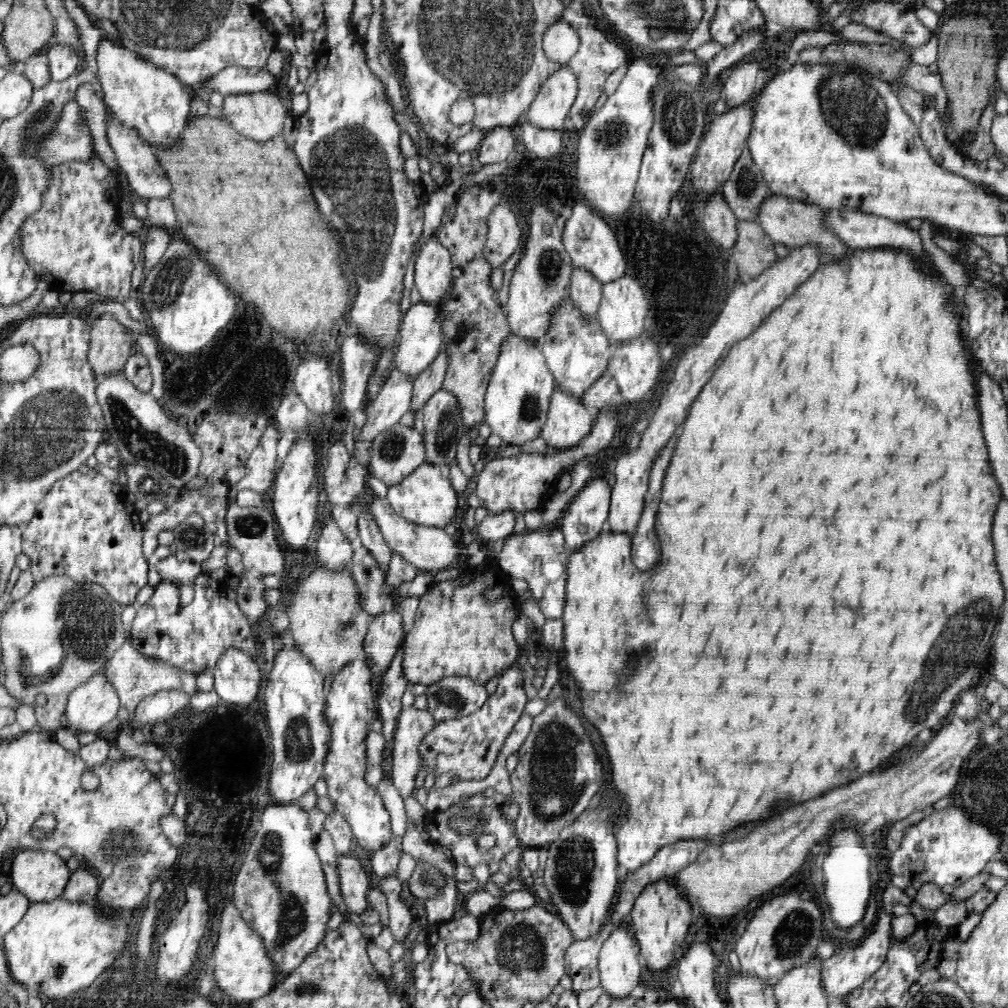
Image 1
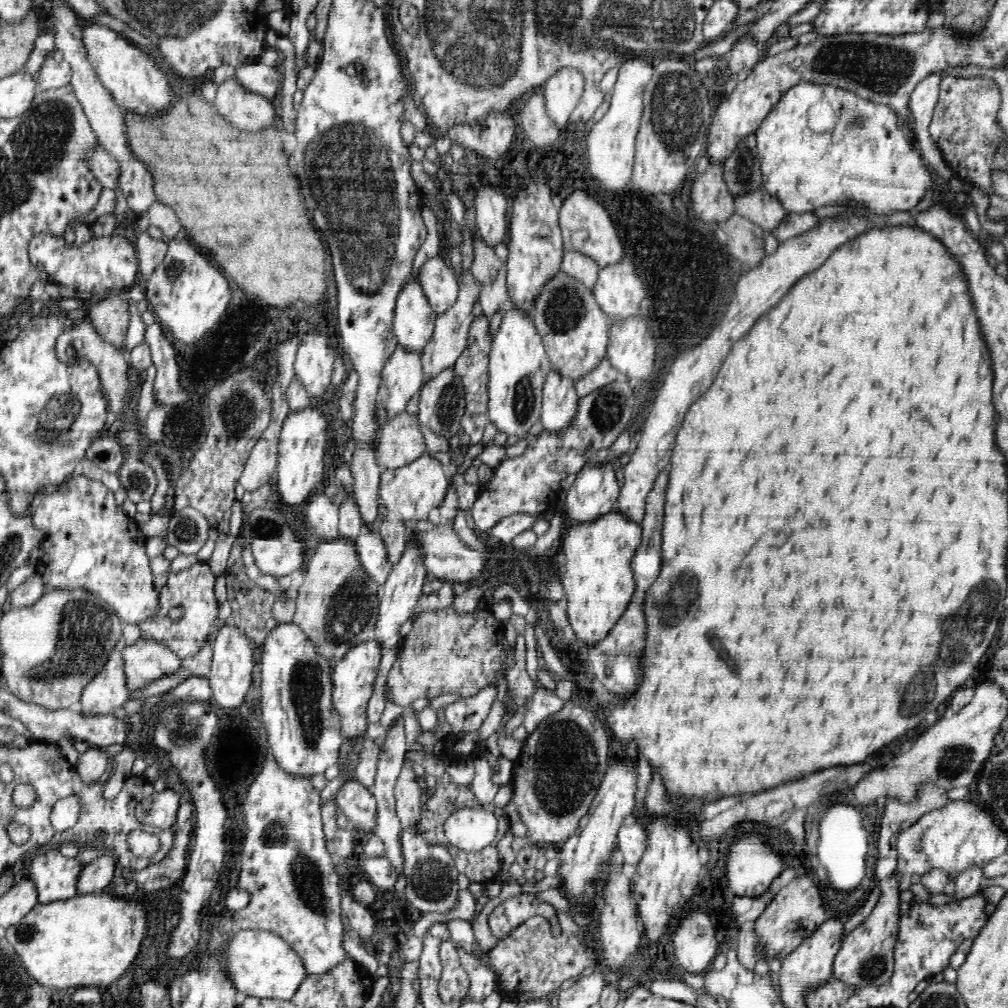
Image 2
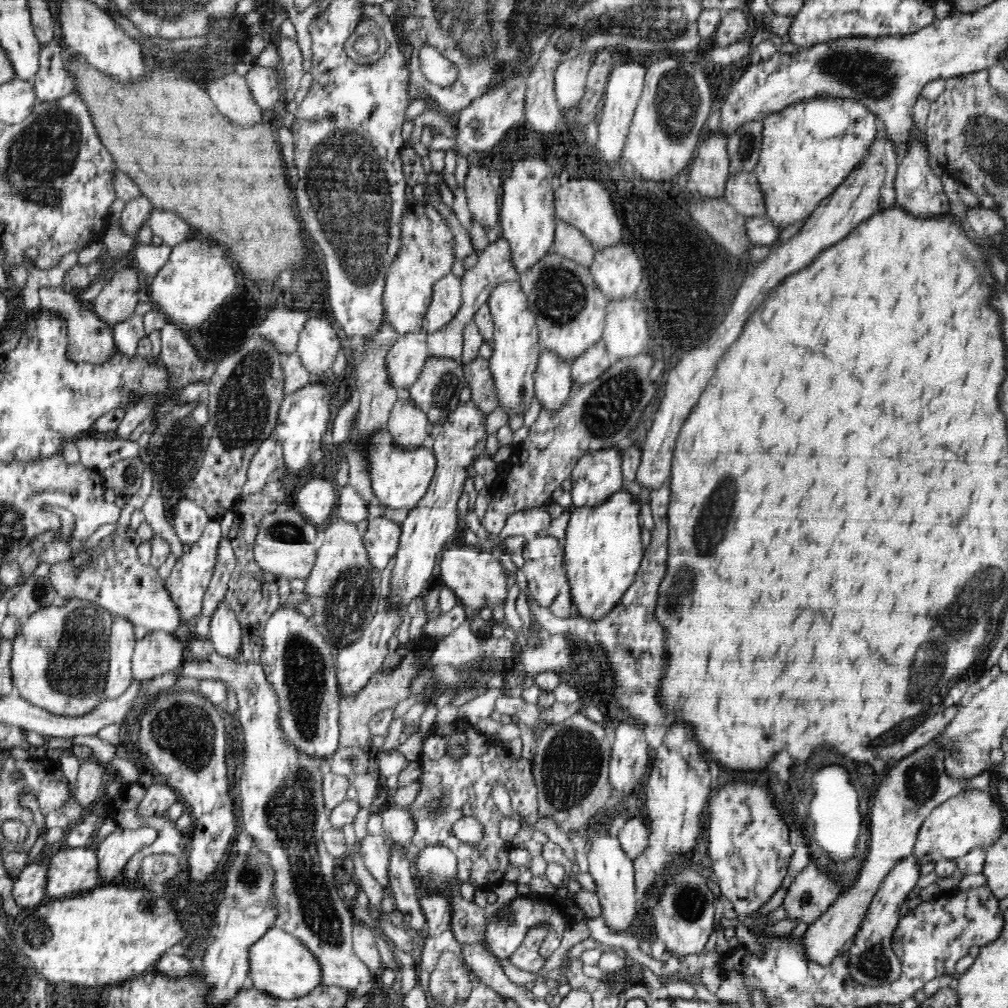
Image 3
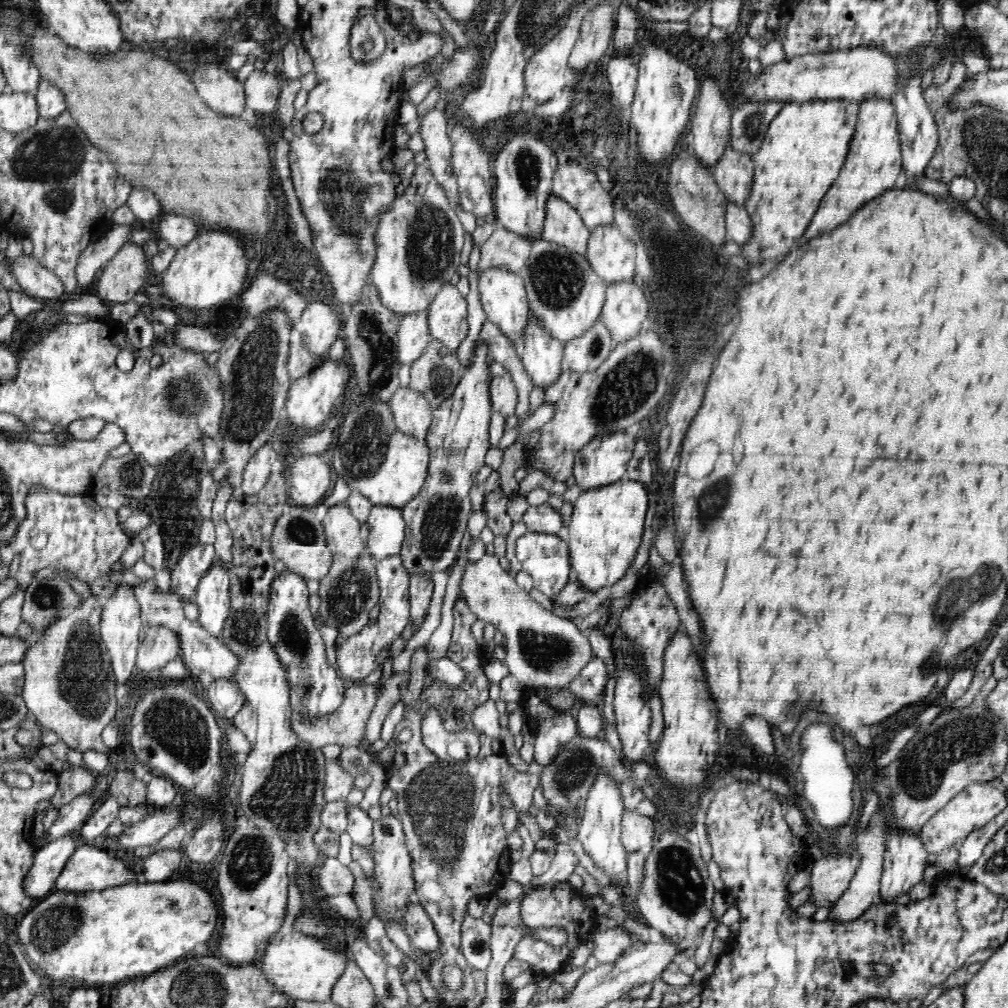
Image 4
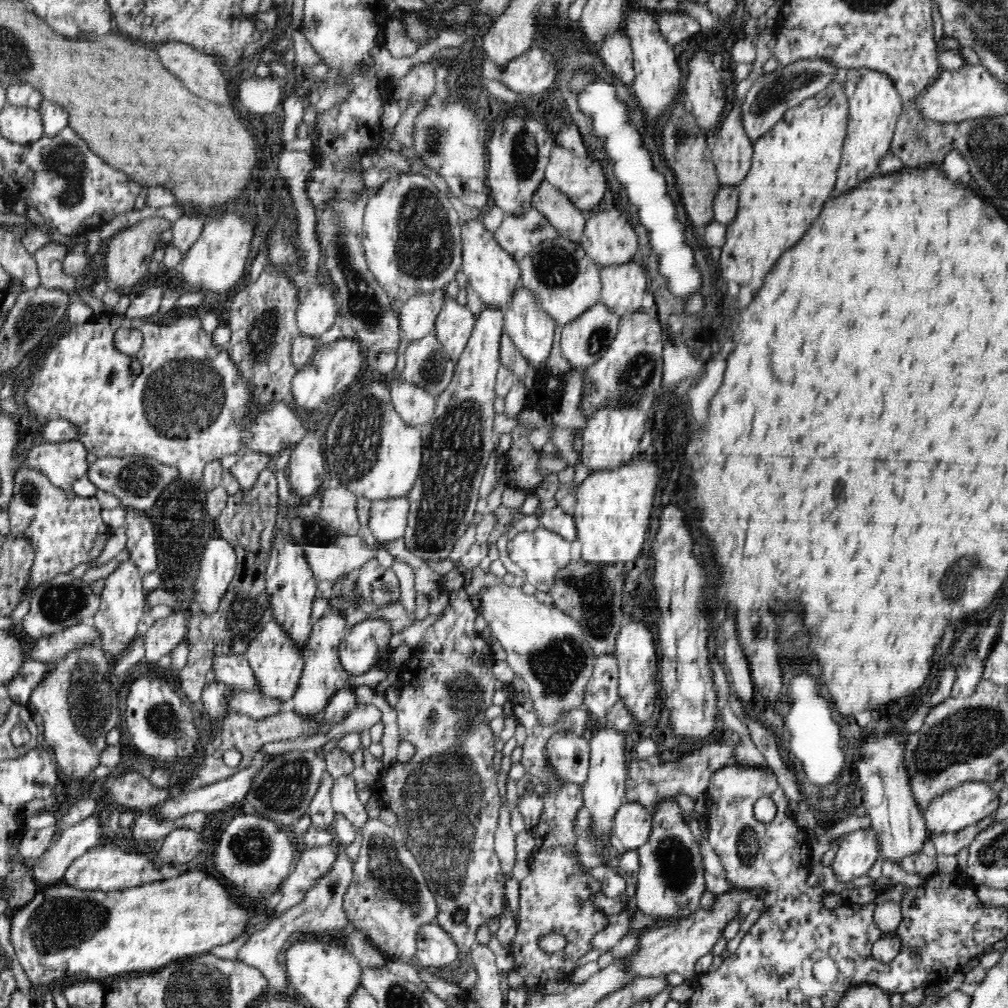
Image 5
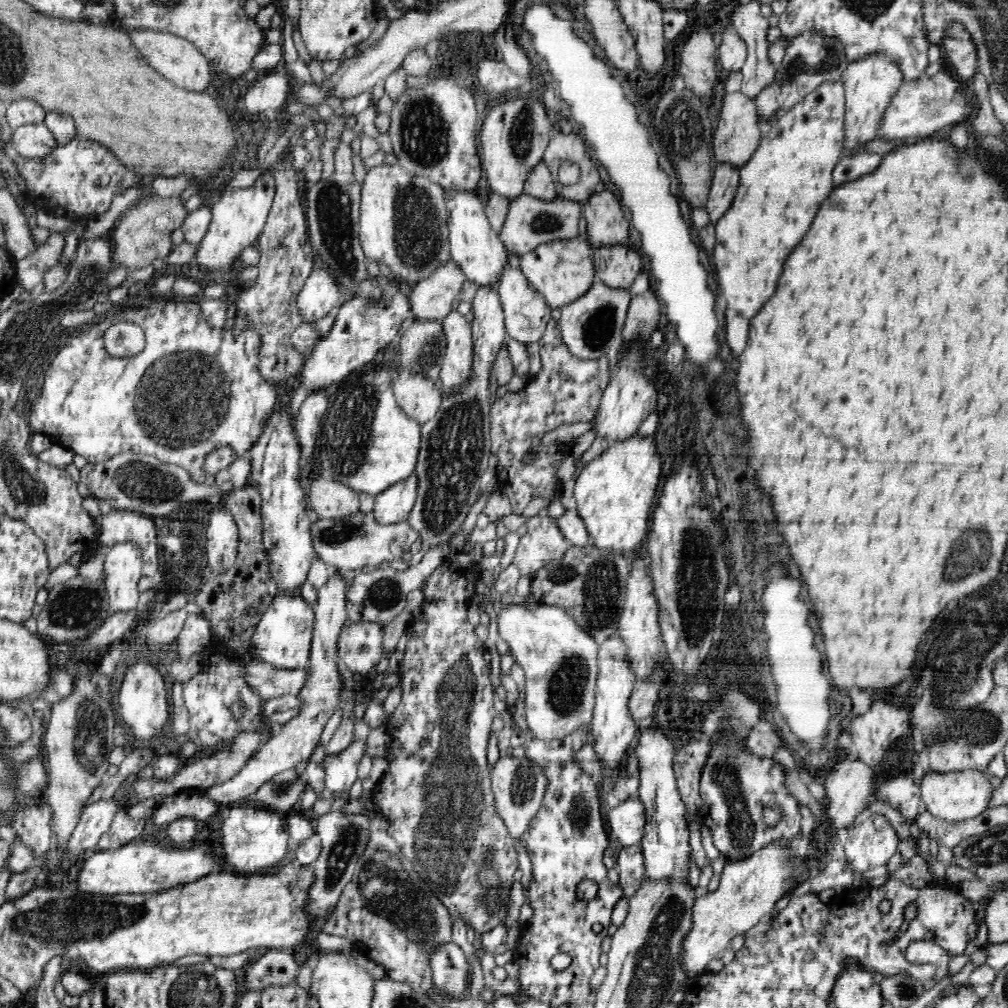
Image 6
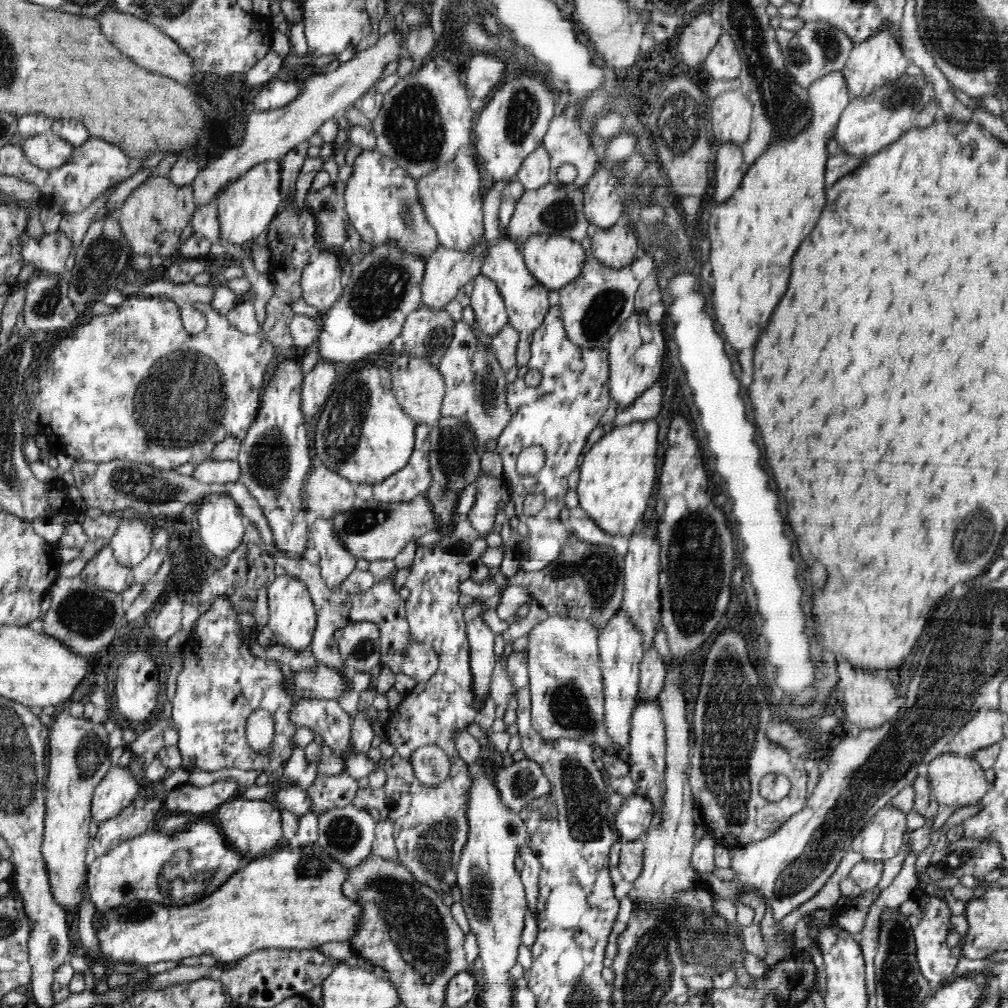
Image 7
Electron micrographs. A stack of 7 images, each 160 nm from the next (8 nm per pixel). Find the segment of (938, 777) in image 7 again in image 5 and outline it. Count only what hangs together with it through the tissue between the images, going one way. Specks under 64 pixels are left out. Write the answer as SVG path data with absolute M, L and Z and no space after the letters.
M970 781L962 783L953 790L946 791L944 795L938 795L932 800L923 816L926 822L928 843L935 835L958 832L971 825L977 824L986 817L994 814L1000 807L996 792L992 789L992 784L986 781Z

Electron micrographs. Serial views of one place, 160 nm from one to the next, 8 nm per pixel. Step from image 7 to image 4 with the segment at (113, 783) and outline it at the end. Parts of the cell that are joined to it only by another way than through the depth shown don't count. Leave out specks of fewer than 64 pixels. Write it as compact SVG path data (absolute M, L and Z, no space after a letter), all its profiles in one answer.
M76 832L35 850L33 866L23 883L28 897L42 900L54 892L58 876L80 844Z

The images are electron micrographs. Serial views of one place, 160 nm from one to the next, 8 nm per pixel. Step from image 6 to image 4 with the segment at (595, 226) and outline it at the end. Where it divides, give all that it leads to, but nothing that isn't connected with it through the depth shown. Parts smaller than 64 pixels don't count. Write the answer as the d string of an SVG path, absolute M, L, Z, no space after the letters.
M616 223L590 230L584 255L606 284L635 280L636 244L620 232Z

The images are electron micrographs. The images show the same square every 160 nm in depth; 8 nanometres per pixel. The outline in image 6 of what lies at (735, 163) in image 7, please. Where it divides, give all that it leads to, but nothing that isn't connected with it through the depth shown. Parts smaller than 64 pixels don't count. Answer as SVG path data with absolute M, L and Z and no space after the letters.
M718 163L714 168L714 180L706 203L706 210L712 223L718 221L730 208L739 185L739 169L730 163Z

